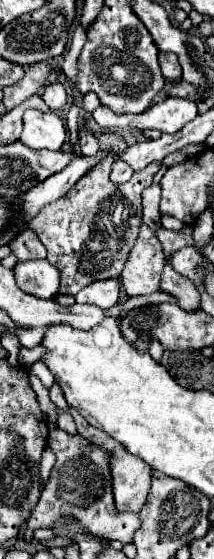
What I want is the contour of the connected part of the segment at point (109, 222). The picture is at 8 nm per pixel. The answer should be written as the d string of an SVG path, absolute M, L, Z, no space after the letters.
M107 150L106 152L108 156L103 161L100 161L100 165L92 167L84 177L80 177L80 181L64 197L60 197L52 205L46 205L28 223L28 227L32 227L32 231L40 237L40 241L48 249L48 257L46 259L52 265L58 267L58 271L60 271L60 293L66 293L66 295L76 295L86 285L90 285L90 283L94 283L98 279L118 279L120 277L120 273L124 269L124 261L128 259L128 253L130 253L132 245L136 243L136 237L138 237L138 231L140 231L140 223L142 223L142 191L152 185L154 175L162 167L162 163L154 161L154 163L146 165L142 171L136 171L132 175L132 179L126 181L124 185L112 185L110 173L117 153L113 150Z

